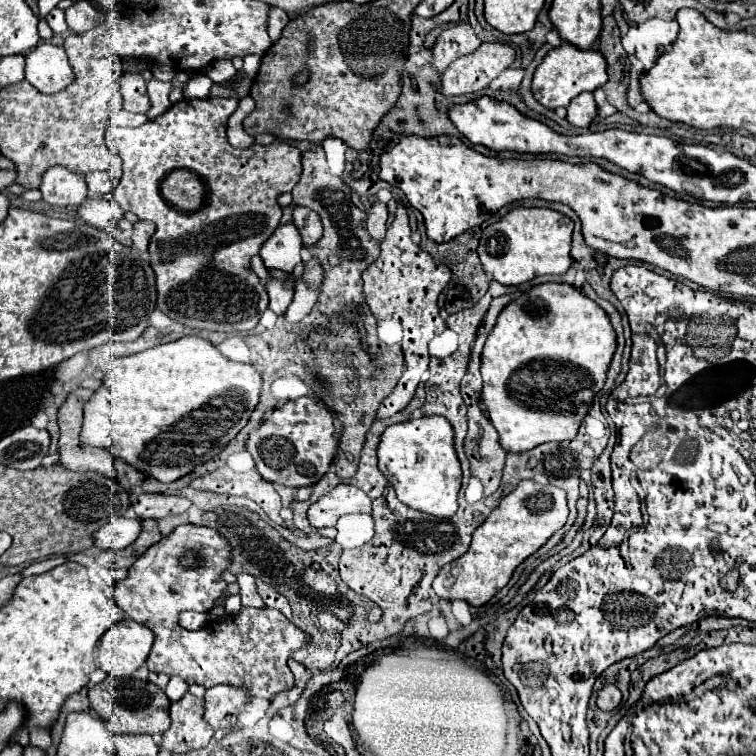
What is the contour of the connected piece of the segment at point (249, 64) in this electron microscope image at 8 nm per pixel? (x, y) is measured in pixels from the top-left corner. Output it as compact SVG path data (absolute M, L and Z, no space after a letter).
M258 55L246 57L246 59L244 59L244 69L242 69L244 77L248 77L248 79L252 81L252 79L256 77L256 73L258 73L258 65L260 65L260 57L258 57Z

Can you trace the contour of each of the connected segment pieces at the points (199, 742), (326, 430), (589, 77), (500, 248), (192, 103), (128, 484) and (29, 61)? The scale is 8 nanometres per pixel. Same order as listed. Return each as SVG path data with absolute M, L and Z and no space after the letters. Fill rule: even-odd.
M186 693L170 707L172 727L162 735L162 747L172 753L202 749L214 735L214 729L202 719L204 699Z
M305 395L286 401L282 407L274 409L268 419L262 421L262 427L248 437L246 449L256 461L256 471L266 481L286 487L316 485L338 455L334 419L334 413L314 396Z
M562 43L560 47L552 49L544 61L540 63L540 67L534 73L532 79L532 93L534 97L548 109L556 109L556 107L568 107L568 103L584 91L596 91L602 83L606 83L606 59L600 51L596 49L576 49L570 43Z
M518 207L482 231L478 257L484 271L502 285L522 285L538 275L562 275L572 265L572 229L574 221L554 209Z
M246 95L246 97L242 97L240 99L240 105L238 105L238 99L184 99L184 101L180 101L180 103L174 103L166 113L162 113L160 117L156 117L156 119L152 119L152 121L146 121L144 125L140 125L140 127L136 127L136 129L124 129L124 127L110 127L108 131L114 135L114 143L116 143L116 149L118 149L118 155L122 157L122 161L124 161L124 175L122 175L122 181L118 183L118 187L114 189L114 197L116 197L116 203L124 209L124 211L132 211L132 213L136 213L136 217L138 219L148 219L148 221L154 221L156 223L156 233L152 235L152 239L150 239L150 247L148 247L148 251L150 251L150 265L152 265L152 269L154 269L154 273L156 273L156 289L158 289L158 309L164 313L164 315L168 315L170 319L174 319L174 321L178 321L180 325L186 325L186 327L194 327L194 329L206 329L206 331L222 331L222 333L238 333L238 331L250 331L250 329L254 329L256 325L258 325L258 321L260 321L260 315L266 311L266 307L268 307L268 295L266 295L266 289L264 289L264 285L262 285L262 281L256 277L256 273L250 269L250 257L252 255L256 255L258 251L260 251L260 247L262 247L262 243L274 233L274 229L280 225L280 217L282 217L282 207L278 205L278 195L282 195L282 193L288 193L288 191L292 191L292 187L298 183L298 179L300 179L300 175L302 175L302 151L296 147L296 145L292 145L290 141L282 141L282 139L276 139L272 145L252 145L254 143L254 139L248 135L248 133L244 133L244 129L242 129L242 119L250 113L254 109L254 101L252 101L252 97L250 95ZM226 121L228 121L228 141L230 141L230 145L234 145L234 147L250 147L252 145L252 149L232 149L230 145L228 145L228 141L226 141ZM176 169L188 169L188 171L192 171L192 173L196 173L200 179L204 179L206 181L206 199L204 199L204 205L198 209L198 211L194 211L194 213L186 213L186 211L178 211L178 209L174 209L172 205L160 205L160 183L162 183L162 179L164 179L164 175L168 175L168 173L172 173L172 171L176 171Z
M114 459L114 467L116 467L116 473L118 473L118 483L124 489L134 489L134 487L142 485L142 481L146 479L144 473L138 473L138 469L134 469L132 465L126 465L126 461Z
M40 43L26 55L26 81L44 95L60 93L74 81L64 47Z

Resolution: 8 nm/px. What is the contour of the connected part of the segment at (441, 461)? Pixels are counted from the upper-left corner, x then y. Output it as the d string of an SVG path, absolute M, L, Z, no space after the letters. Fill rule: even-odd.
M420 417L390 425L378 445L378 467L404 505L436 517L452 517L458 511L462 467L454 447L454 429L444 417Z

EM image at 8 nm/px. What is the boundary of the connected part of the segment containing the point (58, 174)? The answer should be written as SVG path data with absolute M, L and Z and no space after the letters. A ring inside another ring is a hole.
M50 167L42 177L42 199L56 207L80 205L88 197L88 185L82 175L70 173L66 167Z

